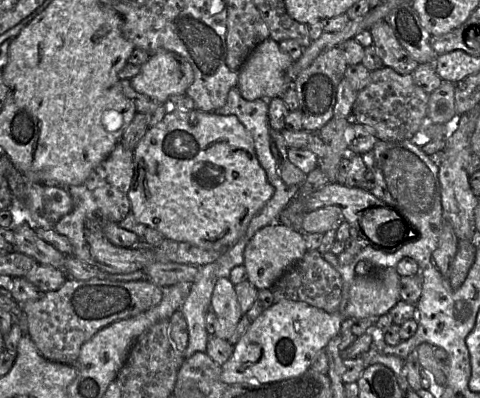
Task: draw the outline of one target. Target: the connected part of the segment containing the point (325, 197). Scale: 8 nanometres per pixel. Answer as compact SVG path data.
M328 183L305 198L305 213L328 206L339 207L343 219L350 227L358 230L359 238L363 240L369 239L360 224L365 211L374 207L396 210L396 207L380 200L369 191L338 183Z

